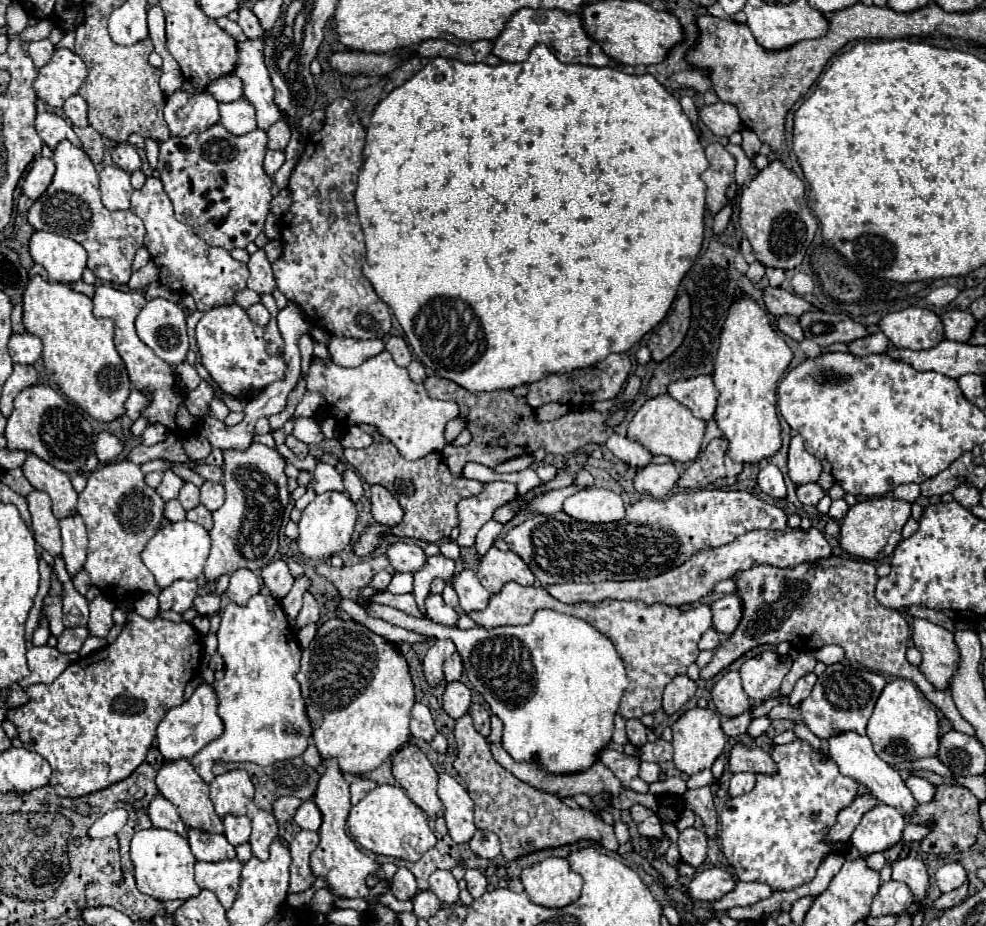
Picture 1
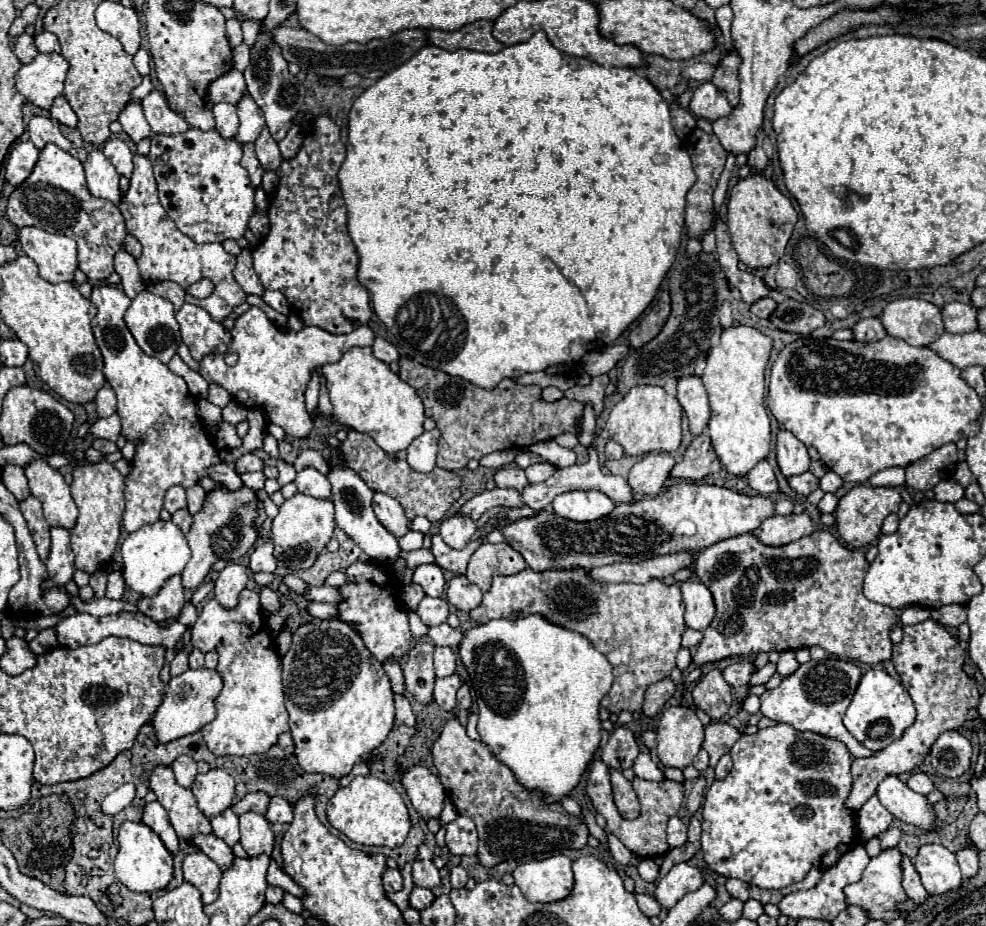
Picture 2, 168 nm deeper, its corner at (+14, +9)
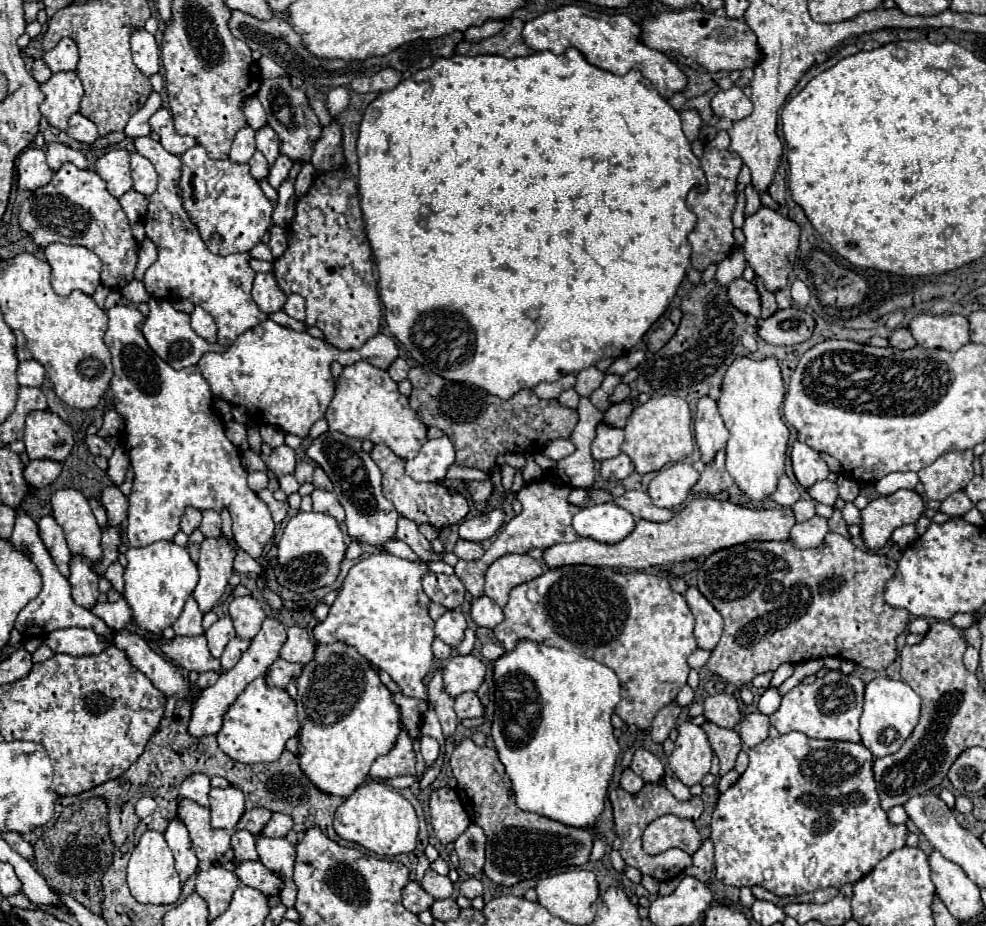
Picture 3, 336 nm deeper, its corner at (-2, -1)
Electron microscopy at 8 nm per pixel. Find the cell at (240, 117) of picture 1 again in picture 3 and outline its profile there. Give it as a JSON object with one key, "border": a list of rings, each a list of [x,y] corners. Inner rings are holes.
{"border":[[[250,126],[238,130],[236,138],[234,138],[234,144],[232,144],[232,150],[230,150],[230,160],[232,162],[238,162],[238,164],[244,164],[252,158],[256,150],[256,142],[254,142],[254,130]]]}

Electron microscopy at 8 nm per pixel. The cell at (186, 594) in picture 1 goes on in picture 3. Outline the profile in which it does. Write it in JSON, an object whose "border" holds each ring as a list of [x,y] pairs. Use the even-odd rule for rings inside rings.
{"border":[[[190,596],[180,618],[174,622],[174,632],[178,636],[200,636],[204,634],[204,628],[202,628],[202,612],[200,608],[196,606],[196,600]]]}

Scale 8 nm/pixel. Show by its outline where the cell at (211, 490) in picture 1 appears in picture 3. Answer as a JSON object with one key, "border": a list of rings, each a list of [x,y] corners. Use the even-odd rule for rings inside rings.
{"border":[[[206,510],[204,512],[204,520],[200,524],[200,532],[206,538],[220,538],[222,530],[220,530],[220,514],[214,510]]]}

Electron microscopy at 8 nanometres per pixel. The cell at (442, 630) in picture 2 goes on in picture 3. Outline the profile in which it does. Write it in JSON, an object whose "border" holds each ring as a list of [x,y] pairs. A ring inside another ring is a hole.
{"border":[[[488,642],[488,644],[482,646],[482,656],[488,658],[490,662],[496,662],[500,656],[504,656],[504,652],[506,652],[506,650],[504,650],[500,644],[492,644],[492,642]]]}

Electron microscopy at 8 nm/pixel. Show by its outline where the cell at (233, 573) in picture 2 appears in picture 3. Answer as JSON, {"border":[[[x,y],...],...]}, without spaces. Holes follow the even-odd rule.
{"border":[[[242,596],[230,602],[230,618],[234,622],[236,636],[242,640],[252,640],[260,632],[266,614],[254,596]]]}

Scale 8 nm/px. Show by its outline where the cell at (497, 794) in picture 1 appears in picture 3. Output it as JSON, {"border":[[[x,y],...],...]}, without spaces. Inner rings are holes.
{"border":[[[470,738],[464,740],[450,758],[454,778],[458,780],[456,792],[468,812],[470,820],[486,834],[486,864],[484,874],[498,886],[514,886],[522,880],[544,876],[560,870],[562,866],[582,866],[588,862],[592,850],[590,830],[564,826],[550,818],[524,812],[516,806],[510,782],[502,772],[502,762],[494,748],[476,746]]]}

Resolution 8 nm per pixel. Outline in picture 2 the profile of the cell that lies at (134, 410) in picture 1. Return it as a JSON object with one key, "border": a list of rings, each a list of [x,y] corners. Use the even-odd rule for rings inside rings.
{"border":[[[108,384],[104,388],[100,388],[94,402],[96,402],[96,410],[98,410],[100,418],[108,418],[116,412],[116,392]]]}

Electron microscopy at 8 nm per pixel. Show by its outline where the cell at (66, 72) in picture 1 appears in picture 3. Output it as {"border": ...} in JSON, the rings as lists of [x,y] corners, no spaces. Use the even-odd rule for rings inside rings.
{"border":[[[60,72],[52,74],[52,78],[40,88],[46,100],[40,106],[42,116],[50,126],[58,130],[68,128],[68,120],[78,112],[78,104],[84,96],[84,88],[76,72]]]}

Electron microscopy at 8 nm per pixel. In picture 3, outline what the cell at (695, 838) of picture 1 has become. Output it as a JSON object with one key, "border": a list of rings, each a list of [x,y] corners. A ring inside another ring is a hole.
{"border":[[[666,814],[650,822],[642,834],[642,848],[648,854],[660,854],[668,848],[680,848],[686,854],[694,854],[702,844],[702,838],[692,820]]]}

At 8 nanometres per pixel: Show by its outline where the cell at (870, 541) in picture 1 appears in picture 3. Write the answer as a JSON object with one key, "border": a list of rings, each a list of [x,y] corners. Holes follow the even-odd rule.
{"border":[[[898,490],[890,496],[872,500],[862,510],[862,538],[870,550],[882,548],[892,530],[902,524],[914,524],[926,510],[924,498],[916,490]]]}

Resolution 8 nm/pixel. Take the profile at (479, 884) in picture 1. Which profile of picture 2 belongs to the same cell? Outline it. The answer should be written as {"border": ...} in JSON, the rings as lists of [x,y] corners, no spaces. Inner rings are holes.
{"border":[[[454,866],[450,870],[450,884],[452,884],[452,888],[464,888],[466,880],[468,880],[468,874],[466,874],[466,870],[462,866]]]}

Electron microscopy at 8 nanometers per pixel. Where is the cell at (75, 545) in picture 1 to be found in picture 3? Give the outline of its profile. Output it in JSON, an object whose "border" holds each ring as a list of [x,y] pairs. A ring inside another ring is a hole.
{"border":[[[74,554],[70,564],[70,584],[72,584],[72,598],[82,608],[90,610],[100,592],[98,592],[98,574],[82,560],[82,556]]]}

